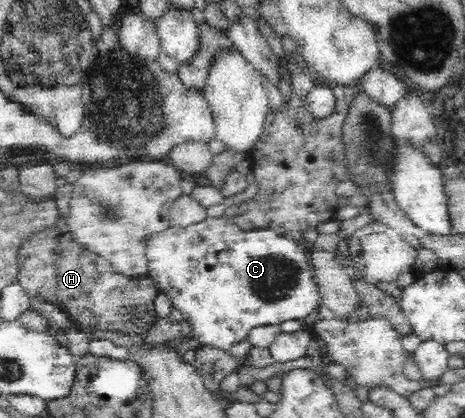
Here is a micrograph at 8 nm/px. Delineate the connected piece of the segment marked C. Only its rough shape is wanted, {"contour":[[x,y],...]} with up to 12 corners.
{"contour":[[207,216],[147,246],[200,345],[310,320],[303,247]]}

